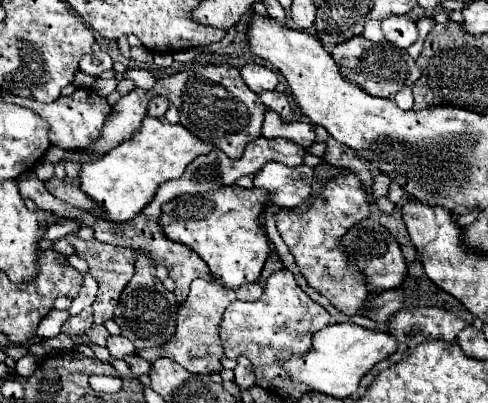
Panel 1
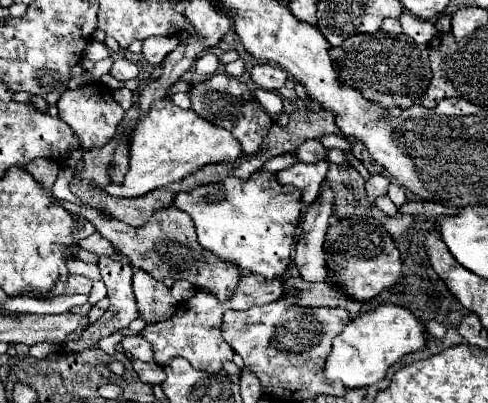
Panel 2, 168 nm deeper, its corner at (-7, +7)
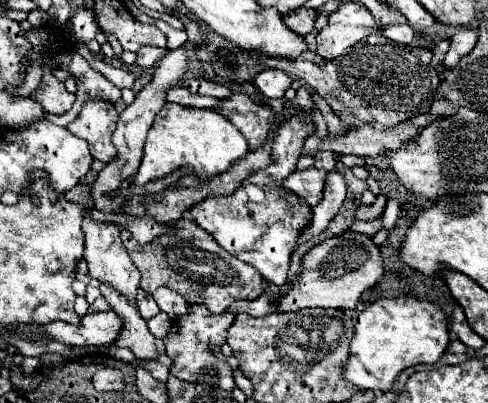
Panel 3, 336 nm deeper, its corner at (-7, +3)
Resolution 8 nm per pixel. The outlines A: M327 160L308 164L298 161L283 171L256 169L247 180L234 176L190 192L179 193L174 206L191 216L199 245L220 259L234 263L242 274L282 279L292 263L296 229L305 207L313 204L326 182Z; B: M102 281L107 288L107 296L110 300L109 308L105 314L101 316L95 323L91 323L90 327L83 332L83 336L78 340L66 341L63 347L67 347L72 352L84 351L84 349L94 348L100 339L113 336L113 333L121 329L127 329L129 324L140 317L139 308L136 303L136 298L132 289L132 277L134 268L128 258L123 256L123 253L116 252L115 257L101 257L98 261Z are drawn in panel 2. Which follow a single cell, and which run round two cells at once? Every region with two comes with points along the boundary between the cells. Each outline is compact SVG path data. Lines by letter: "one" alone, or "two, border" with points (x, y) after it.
A: two, border (276, 172), (276, 178), (279, 181), (292, 184), (298, 190), (301, 202), (305, 206)
B: one

